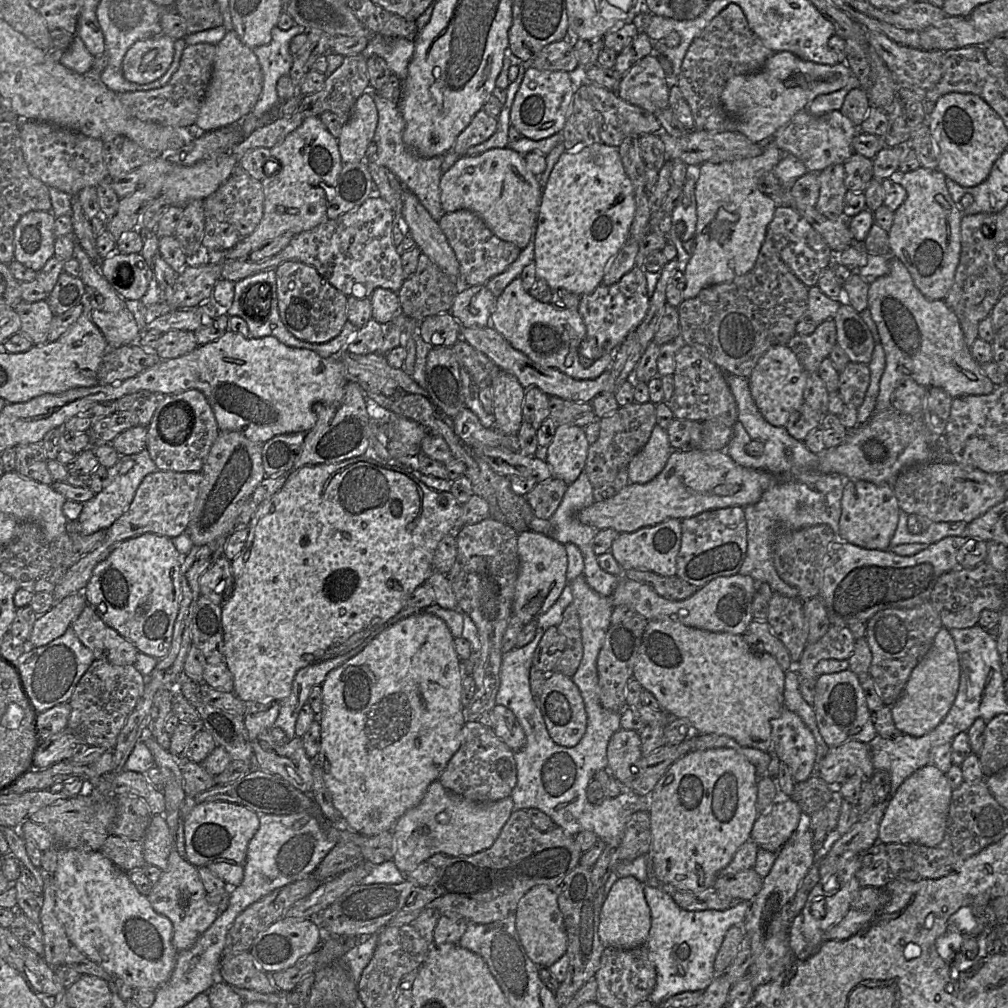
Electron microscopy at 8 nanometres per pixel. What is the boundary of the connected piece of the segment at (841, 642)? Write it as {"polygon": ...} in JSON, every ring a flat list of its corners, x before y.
{"polygon":[[830,625,815,643,807,643,799,661,794,665,800,679,816,679,815,666,825,659,848,660,853,654,856,639,847,627]]}

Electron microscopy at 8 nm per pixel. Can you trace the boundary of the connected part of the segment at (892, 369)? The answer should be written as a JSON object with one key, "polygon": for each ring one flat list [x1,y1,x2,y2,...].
{"polygon":[[890,256,889,272,870,284,867,309,869,309,871,318,876,325,886,358,874,413,892,409,893,393,905,380,913,380,927,389,942,388,952,398,987,395,993,392,995,385,981,372,980,364,973,358,970,348,965,343,957,316,943,300,927,299,915,287,908,270,898,258]]}

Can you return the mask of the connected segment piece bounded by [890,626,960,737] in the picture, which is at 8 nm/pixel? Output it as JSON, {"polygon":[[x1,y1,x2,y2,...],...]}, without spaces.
{"polygon":[[944,626,913,669,897,701,890,707,896,728,905,735,920,737,934,730,950,710,959,687,960,665,954,640]]}

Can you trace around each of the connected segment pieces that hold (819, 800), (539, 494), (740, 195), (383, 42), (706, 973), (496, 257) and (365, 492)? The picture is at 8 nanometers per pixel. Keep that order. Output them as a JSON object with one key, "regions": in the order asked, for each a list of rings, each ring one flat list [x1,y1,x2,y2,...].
{"regions":[[[816,774,804,782,796,783,790,799,795,801,809,817,825,808,837,786,826,783]],[[551,478,538,483,524,498,536,517,549,520,557,510,566,489,564,481]],[[767,141,763,144,763,152,759,156,699,165,699,176,695,184,695,246,683,272,683,300,696,297,708,286,732,282,736,277,752,270,777,207,771,196,758,189,758,181,764,174,773,170,782,156,783,152,776,144]],[[371,35,366,48,361,53,365,59,376,55,383,58,390,71,403,81,407,76,408,64,414,53,414,42,407,38]],[[645,885,644,895,651,912,651,928,645,948,648,951,650,961,656,969,656,985,647,1000,656,1007,668,998,683,992,703,992,716,978,714,963,726,932,732,926,743,924,749,909,749,903,740,902,735,907,724,911,687,911,681,909,667,892,667,889,662,886]],[[469,210,444,213,437,223,458,260,457,279,461,288,484,285,489,279,502,273,521,252,515,244,496,237,482,219]],[[364,454,362,456,350,458,338,463,303,466,297,470,292,470,283,487,258,506,257,510,251,517,251,520,248,524,248,537,245,542,245,545,242,551,238,554,238,556,231,560,231,570,234,577,234,588,229,600,221,606,225,663,233,676,233,693,240,700,242,700,246,704,250,704,255,702,280,702,283,699,287,698,292,690,293,679,296,673,301,668,343,655,363,644,367,637,376,628,383,625,385,622,387,622,389,619,395,616,398,612,400,612,403,608,405,608,406,601,410,597,410,595,418,586,423,585,425,583,427,578,433,572,433,556,438,546,438,543,446,535,458,531,456,530,456,522,462,515,462,505,460,505,457,502,455,497,450,492,438,492,424,485,414,475,414,471,416,470,399,465,397,462,394,461,391,461,390,464,380,464,376,461,366,458]]]}

